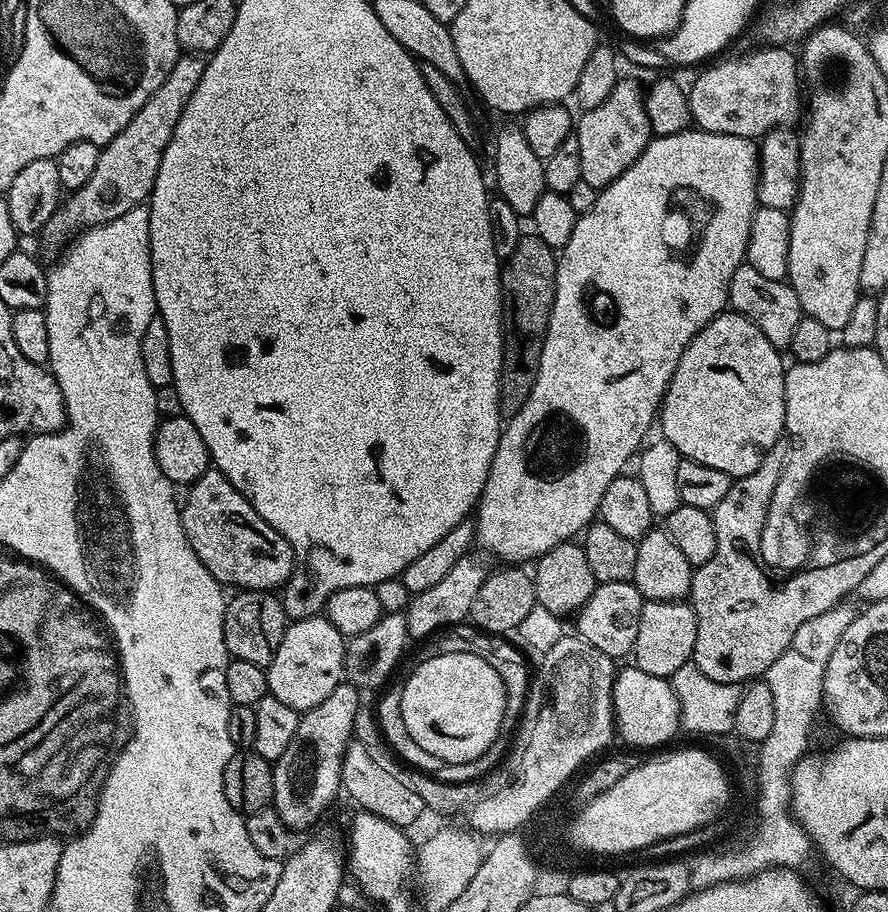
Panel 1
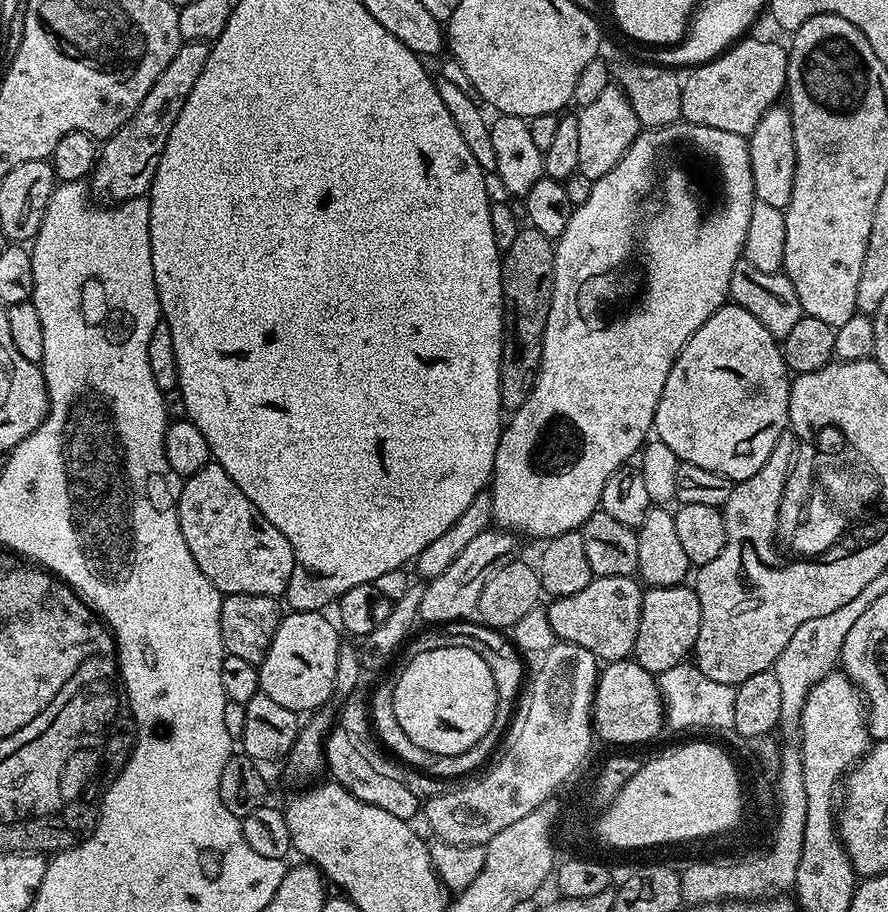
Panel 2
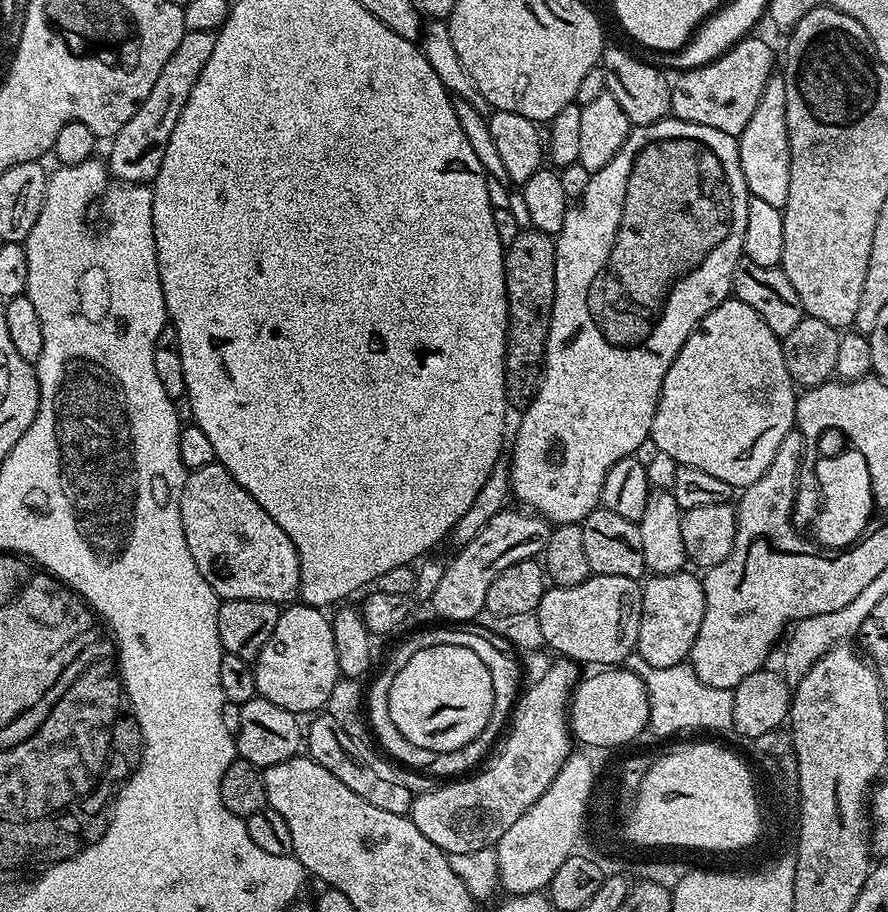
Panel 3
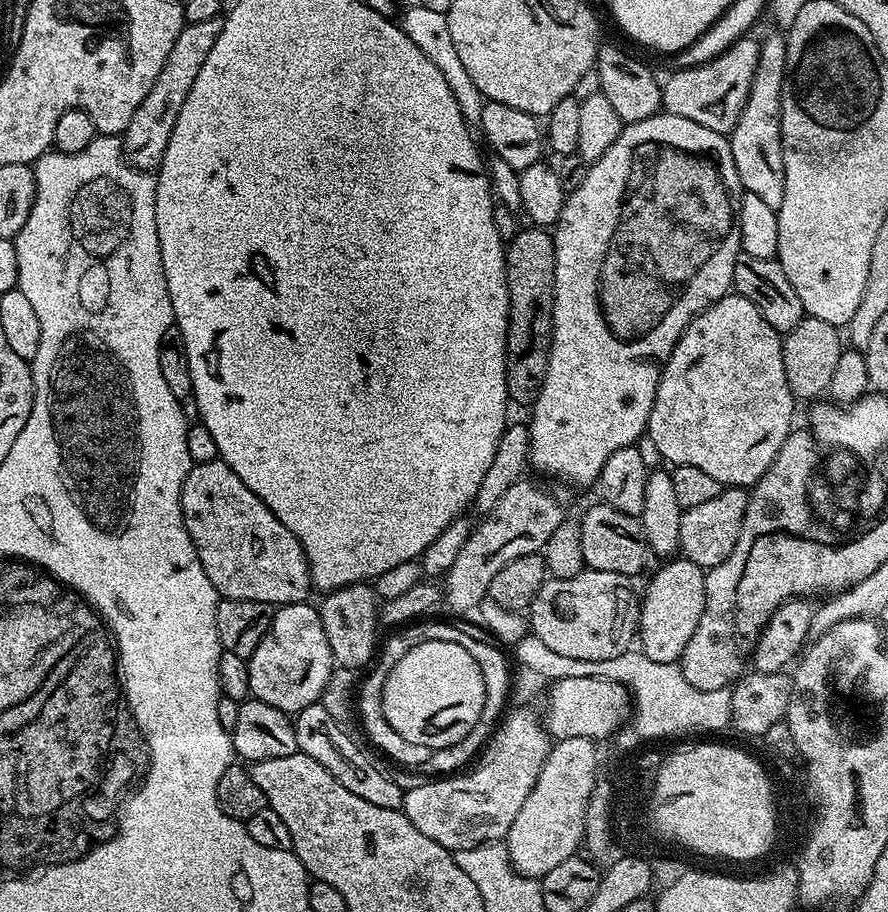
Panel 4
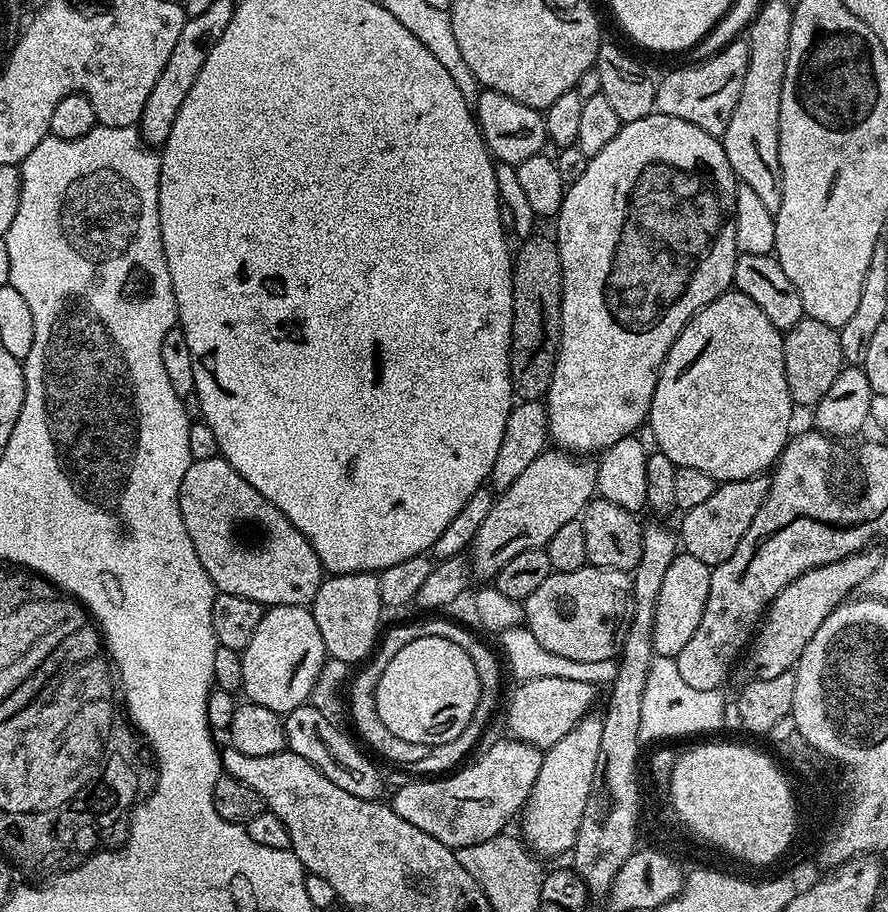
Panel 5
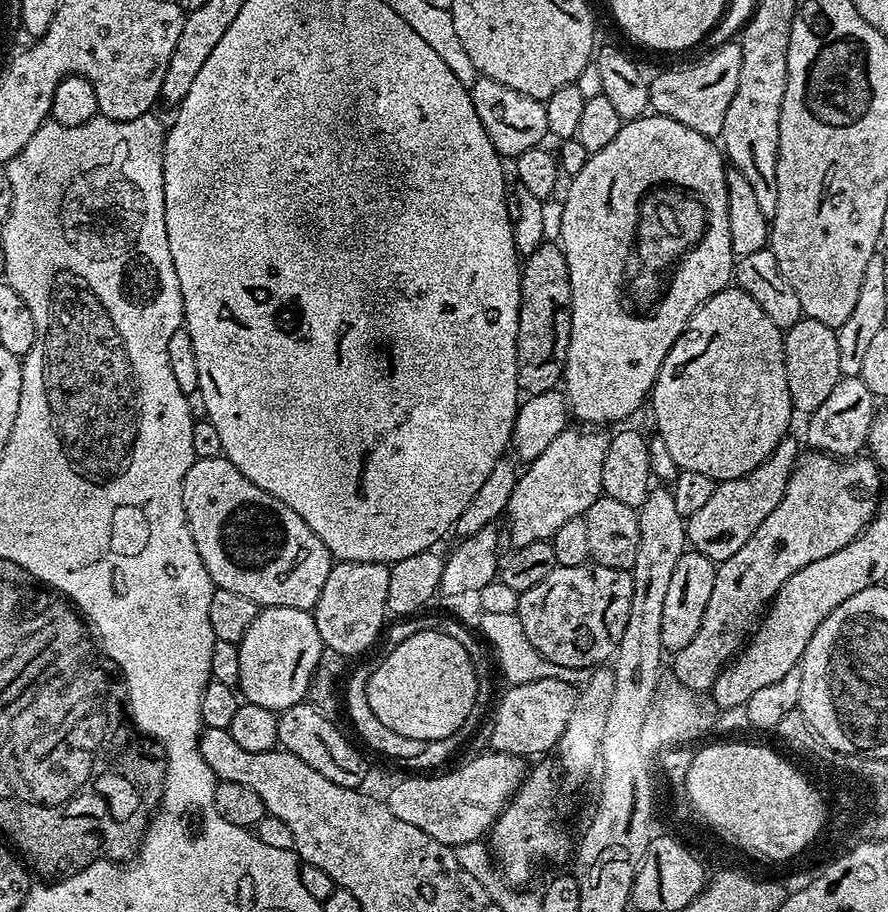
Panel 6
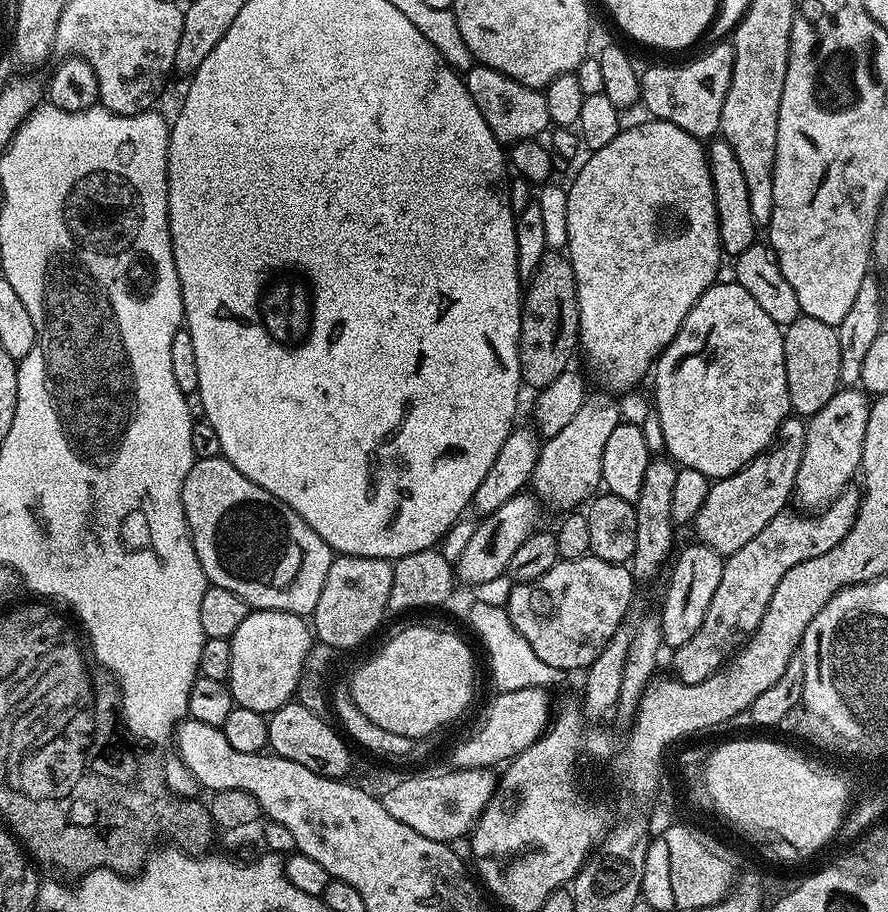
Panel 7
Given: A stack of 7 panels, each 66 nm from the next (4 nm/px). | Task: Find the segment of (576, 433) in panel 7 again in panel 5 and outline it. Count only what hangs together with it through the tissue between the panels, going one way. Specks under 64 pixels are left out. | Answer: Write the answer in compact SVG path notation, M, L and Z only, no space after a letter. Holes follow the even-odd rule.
M545 450L540 453L523 474L518 474L509 488L503 489L493 499L490 514L478 534L472 540L470 549L470 572L480 582L491 581L510 562L522 554L522 550L546 548L566 522L577 519L584 507L597 495L596 464L591 459L563 450Z

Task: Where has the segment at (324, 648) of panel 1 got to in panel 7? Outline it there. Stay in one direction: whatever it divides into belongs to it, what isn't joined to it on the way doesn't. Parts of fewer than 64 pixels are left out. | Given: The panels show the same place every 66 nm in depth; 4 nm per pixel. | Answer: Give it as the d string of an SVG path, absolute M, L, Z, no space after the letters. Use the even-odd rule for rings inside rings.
M265 608L252 610L230 639L230 674L226 683L239 707L271 714L297 695L308 652L314 645L314 632L305 617Z

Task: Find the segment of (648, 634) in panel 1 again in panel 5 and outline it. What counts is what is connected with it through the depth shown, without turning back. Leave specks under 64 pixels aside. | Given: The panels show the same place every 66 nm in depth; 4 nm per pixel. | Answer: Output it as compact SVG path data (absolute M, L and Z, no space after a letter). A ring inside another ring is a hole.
M681 551L670 562L666 575L662 578L662 588L658 590L658 602L654 606L654 630L652 631L652 651L656 656L675 657L690 642L698 622L702 622L702 610L706 610L706 598L710 594L712 568L706 562L698 562L689 552Z

